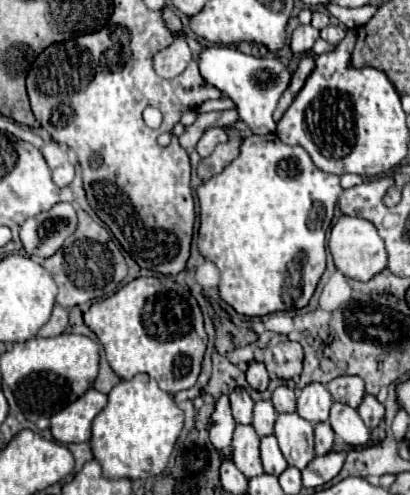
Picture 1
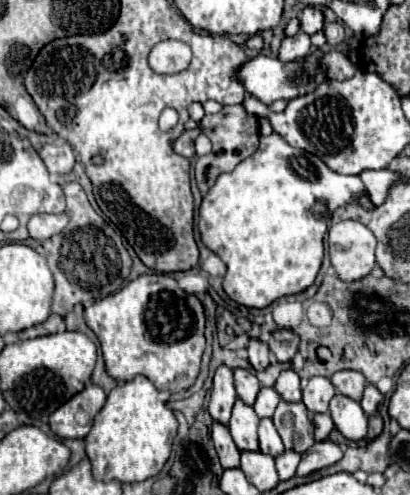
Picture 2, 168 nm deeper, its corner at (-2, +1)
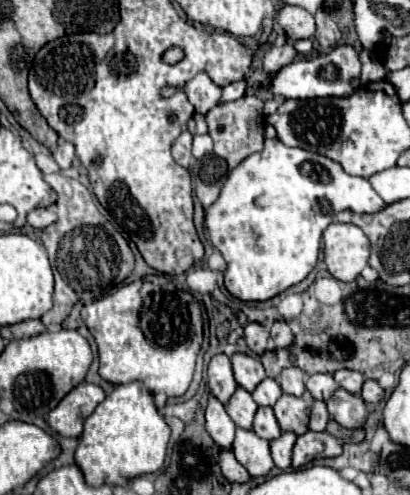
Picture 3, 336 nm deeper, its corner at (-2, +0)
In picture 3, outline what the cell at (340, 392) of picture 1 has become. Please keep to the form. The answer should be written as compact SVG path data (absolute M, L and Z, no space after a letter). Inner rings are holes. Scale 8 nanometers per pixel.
M342 369L342 371L336 371L334 373L334 381L346 389L348 393L360 393L362 385L364 385L364 375L358 373L358 371L350 371L350 369Z

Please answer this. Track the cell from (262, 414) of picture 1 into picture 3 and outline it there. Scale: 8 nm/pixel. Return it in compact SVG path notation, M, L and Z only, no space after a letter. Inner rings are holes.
M266 377L266 379L254 389L254 393L252 393L254 401L256 401L260 407L272 407L272 405L280 399L280 395L282 395L280 385L278 385L274 379L268 379L268 377Z

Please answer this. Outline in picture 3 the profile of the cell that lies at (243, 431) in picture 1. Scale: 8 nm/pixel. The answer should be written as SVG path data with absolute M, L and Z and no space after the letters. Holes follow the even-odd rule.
M240 387L236 389L234 397L226 405L226 413L230 415L230 419L236 423L236 427L242 427L242 429L252 429L256 411L258 411L258 405L254 403L252 395Z

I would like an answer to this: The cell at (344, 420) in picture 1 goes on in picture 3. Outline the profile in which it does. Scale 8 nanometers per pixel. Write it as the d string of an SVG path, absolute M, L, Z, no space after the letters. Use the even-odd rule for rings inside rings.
M336 389L334 397L330 397L326 405L328 405L332 419L346 429L358 429L366 423L368 409L360 395L352 395L344 389Z

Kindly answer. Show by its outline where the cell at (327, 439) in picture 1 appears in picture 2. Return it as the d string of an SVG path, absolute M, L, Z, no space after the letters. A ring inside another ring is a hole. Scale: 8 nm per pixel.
M314 414L314 438L316 440L326 440L330 430L334 428L334 422L330 418L330 414Z

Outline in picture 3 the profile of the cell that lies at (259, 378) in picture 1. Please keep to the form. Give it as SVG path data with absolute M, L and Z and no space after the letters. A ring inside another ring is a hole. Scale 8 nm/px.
M248 323L244 327L244 339L248 343L248 349L254 355L264 355L266 353L266 343L268 343L268 331L260 323Z

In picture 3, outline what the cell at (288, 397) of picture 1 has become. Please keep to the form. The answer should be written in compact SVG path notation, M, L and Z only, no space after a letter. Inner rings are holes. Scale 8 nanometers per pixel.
M288 367L284 369L278 377L276 377L280 389L288 395L294 395L294 397L302 397L304 395L304 371L300 371L298 367Z

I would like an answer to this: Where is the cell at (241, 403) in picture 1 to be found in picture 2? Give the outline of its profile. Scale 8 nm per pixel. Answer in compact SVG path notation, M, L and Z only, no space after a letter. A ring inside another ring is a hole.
M234 368L234 384L236 384L238 396L248 406L252 406L254 400L256 400L256 394L260 390L260 382L258 382L256 374L250 372L250 370L244 370L244 368Z

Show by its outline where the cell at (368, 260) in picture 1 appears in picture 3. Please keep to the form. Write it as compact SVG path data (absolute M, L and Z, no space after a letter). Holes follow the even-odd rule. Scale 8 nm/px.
M330 223L324 231L324 263L338 281L354 281L368 265L370 241L352 223Z

